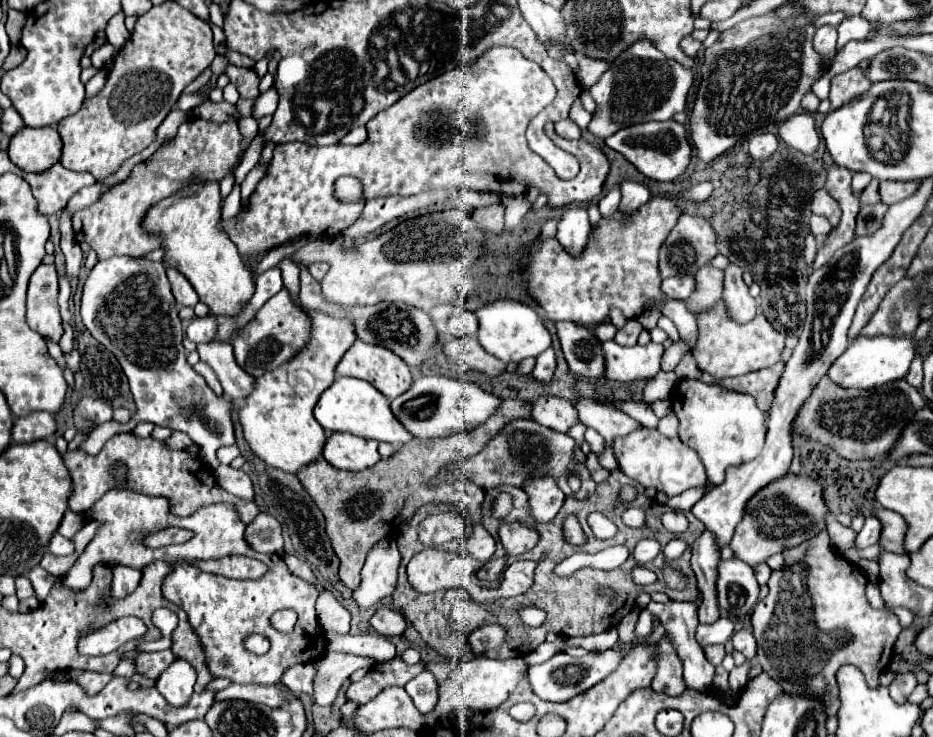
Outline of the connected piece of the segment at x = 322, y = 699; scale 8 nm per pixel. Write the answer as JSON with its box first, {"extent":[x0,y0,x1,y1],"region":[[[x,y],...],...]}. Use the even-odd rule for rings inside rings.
{"extent":[314,651,370,705],"region":[[[324,651],[324,655],[314,661],[314,665],[318,669],[318,675],[314,681],[314,701],[318,705],[332,705],[340,685],[356,669],[360,669],[362,665],[370,665],[370,661],[366,657]]]}

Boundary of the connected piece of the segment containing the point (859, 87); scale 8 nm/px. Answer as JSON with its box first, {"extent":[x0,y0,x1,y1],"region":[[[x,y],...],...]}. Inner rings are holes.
{"extent":[830,69,872,109],"region":[[[850,69],[846,73],[836,75],[832,79],[832,87],[830,87],[832,109],[838,109],[838,107],[850,103],[858,95],[862,95],[862,91],[868,91],[870,85],[872,83],[870,83],[870,79],[866,79],[862,69]]]}

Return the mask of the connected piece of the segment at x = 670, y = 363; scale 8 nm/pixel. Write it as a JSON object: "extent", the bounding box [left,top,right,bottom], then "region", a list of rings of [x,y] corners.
{"extent":[662,339,690,371],"region":[[[680,339],[680,341],[672,343],[672,345],[664,351],[662,371],[674,371],[674,369],[676,369],[676,365],[680,363],[680,359],[682,359],[684,355],[688,355],[688,353],[690,353],[690,345],[688,345],[684,339]]]}

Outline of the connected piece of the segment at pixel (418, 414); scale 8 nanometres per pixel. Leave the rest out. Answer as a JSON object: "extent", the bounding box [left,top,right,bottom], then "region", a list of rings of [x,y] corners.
{"extent":[390,375,500,439],"region":[[[428,375],[416,379],[406,393],[390,401],[390,407],[396,419],[406,427],[406,431],[410,431],[410,435],[422,439],[434,439],[474,429],[496,411],[498,403],[500,403],[498,397],[482,391],[474,383],[462,379],[450,379],[444,375]]]}

